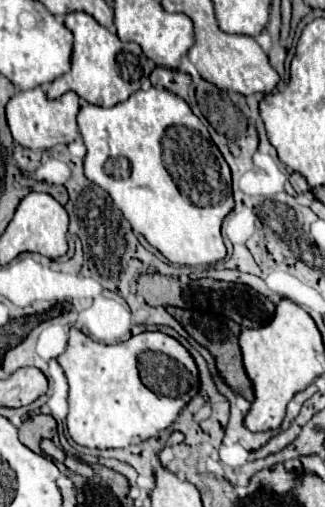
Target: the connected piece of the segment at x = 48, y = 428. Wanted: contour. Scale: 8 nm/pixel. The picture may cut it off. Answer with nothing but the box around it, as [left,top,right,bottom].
[18,415,56,453]

